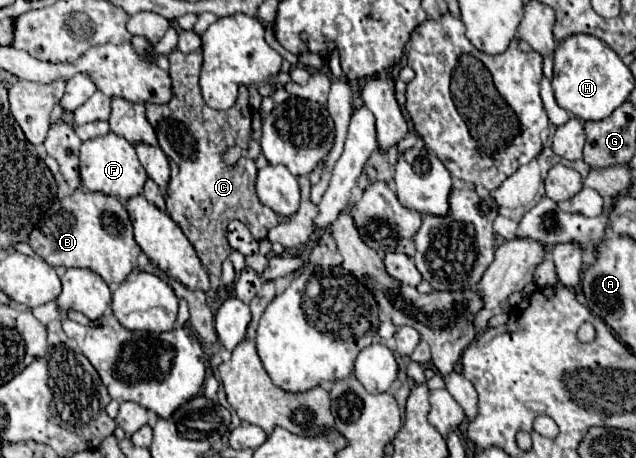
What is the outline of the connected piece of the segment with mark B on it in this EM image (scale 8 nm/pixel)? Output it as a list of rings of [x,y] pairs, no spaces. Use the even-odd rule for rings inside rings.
[[[77,190],[57,200],[29,236],[29,244],[47,264],[59,268],[93,270],[107,284],[121,284],[137,268],[139,244],[133,240],[133,226],[125,204],[113,196]]]

